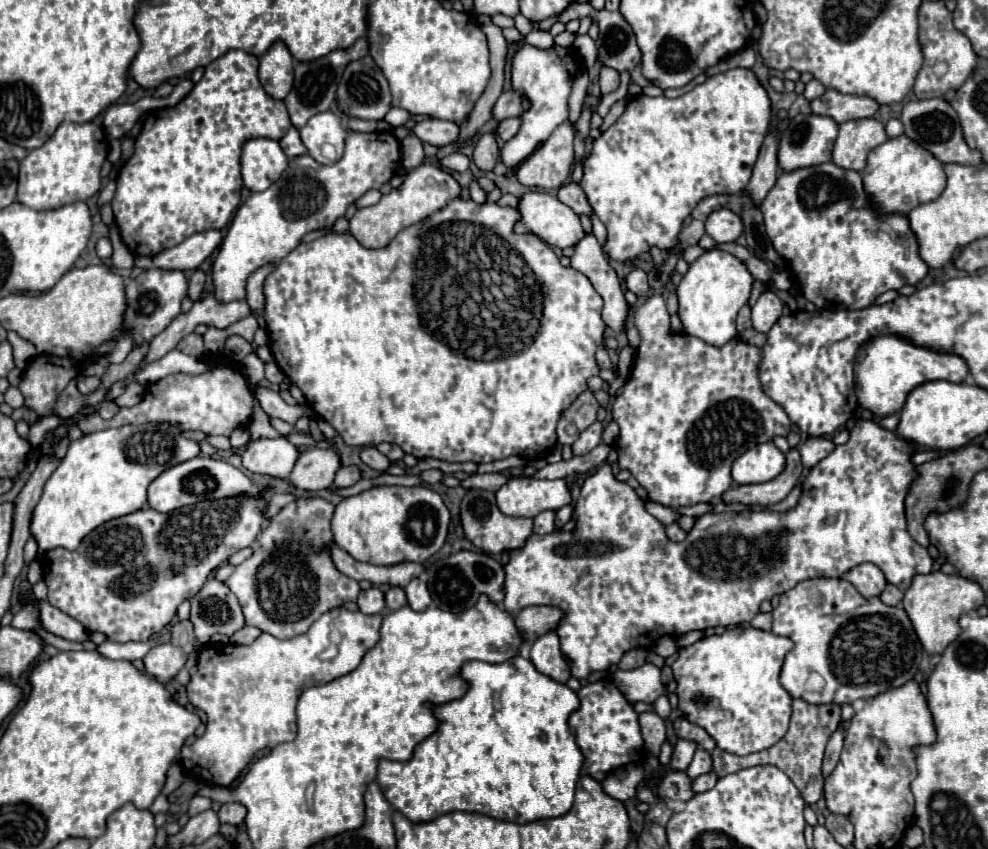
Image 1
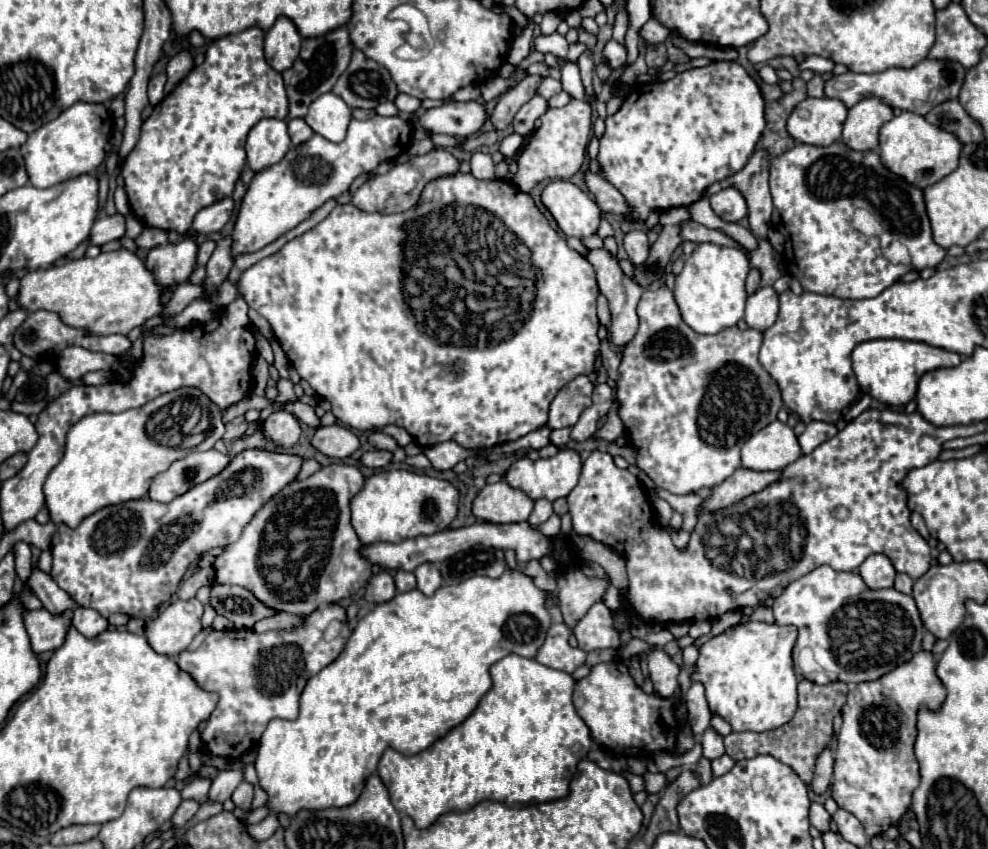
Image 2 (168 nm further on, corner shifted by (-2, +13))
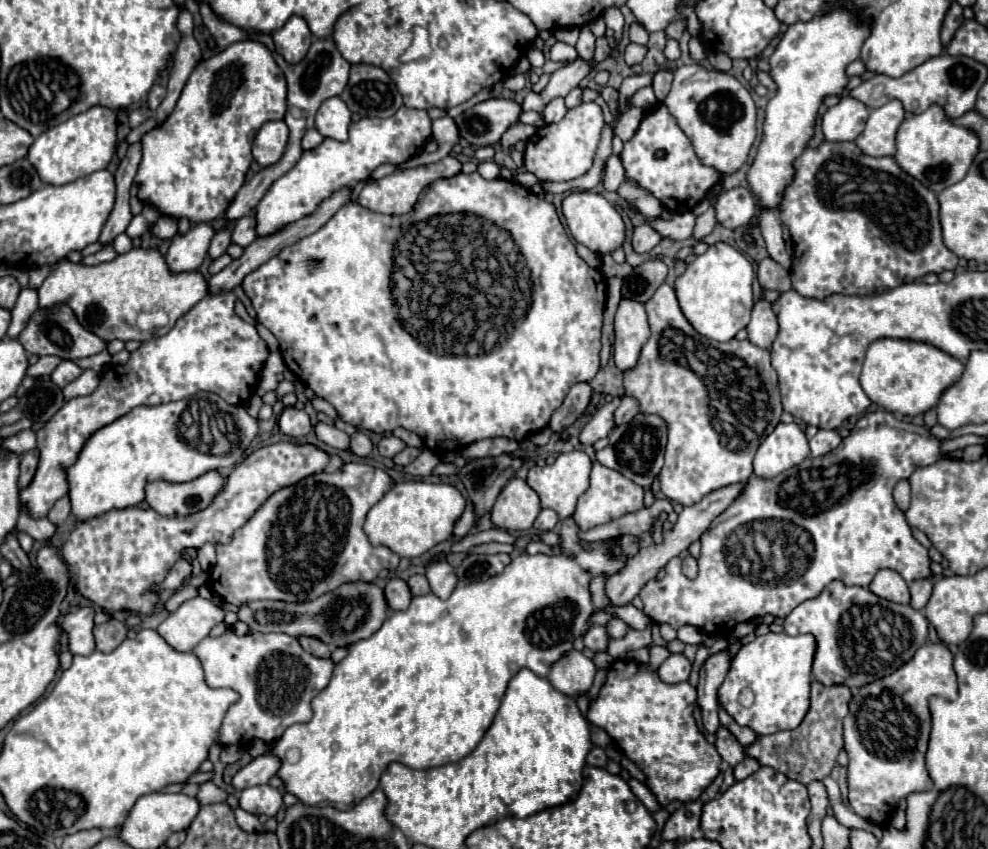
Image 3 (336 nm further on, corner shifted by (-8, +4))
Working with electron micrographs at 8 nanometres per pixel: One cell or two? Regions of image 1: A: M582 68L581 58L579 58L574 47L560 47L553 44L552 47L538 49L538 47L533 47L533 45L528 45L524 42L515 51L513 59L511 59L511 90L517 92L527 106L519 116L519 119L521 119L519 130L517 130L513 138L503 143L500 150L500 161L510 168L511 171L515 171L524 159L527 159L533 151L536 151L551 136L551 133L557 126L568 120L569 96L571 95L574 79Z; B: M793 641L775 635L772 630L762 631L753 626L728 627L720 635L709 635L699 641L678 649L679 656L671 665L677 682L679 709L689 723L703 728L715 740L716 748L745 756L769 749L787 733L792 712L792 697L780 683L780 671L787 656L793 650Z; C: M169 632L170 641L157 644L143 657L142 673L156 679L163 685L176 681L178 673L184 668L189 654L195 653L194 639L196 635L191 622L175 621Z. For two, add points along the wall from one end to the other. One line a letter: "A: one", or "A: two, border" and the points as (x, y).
A: one
B: one
C: one

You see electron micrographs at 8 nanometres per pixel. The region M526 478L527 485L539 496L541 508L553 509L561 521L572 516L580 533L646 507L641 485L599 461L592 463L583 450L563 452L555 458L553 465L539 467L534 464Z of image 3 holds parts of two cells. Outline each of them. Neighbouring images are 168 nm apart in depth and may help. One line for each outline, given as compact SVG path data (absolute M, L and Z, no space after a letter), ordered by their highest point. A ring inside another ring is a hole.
M583 450L563 452L555 458L553 465L539 467L534 464L529 469L526 483L539 496L541 508L553 509L562 521L566 517L573 516L579 496L588 489L591 468L592 460Z
M595 461L592 463L590 472L590 485L585 493L579 496L573 512L574 523L579 527L580 533L589 531L593 527L608 524L627 513L633 513L644 509L643 504L644 489L641 485L627 479L619 471L605 467L605 465Z

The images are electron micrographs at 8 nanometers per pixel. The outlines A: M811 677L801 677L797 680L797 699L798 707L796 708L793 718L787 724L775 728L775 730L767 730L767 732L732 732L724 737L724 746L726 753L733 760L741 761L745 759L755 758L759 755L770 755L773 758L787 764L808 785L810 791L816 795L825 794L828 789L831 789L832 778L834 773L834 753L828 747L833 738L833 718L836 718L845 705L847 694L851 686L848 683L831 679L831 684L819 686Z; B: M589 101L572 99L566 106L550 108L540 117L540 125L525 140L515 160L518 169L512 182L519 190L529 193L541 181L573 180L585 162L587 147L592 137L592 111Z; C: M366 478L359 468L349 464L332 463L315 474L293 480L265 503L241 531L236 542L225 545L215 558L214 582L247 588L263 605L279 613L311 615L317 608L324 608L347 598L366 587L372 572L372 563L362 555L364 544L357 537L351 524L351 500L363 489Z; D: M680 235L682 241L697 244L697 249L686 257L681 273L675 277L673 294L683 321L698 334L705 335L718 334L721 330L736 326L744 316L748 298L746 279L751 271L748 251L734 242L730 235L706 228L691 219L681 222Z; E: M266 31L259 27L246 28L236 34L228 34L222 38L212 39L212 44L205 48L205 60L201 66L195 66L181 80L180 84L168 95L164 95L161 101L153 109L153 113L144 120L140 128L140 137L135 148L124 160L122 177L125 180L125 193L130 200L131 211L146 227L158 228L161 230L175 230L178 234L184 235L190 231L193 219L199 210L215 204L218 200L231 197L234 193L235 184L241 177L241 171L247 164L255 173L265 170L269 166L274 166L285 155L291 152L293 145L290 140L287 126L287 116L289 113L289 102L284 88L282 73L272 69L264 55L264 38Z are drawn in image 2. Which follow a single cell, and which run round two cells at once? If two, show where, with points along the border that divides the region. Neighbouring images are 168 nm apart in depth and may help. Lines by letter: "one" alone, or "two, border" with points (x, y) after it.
A: two, border (827, 746), (815, 760), (809, 784)
B: one
C: one
D: two, border (697, 245), (702, 241), (710, 241), (721, 245), (740, 247)
E: two, border (285, 120), (277, 117), (264, 117), (248, 132), (244, 144), (246, 163)

